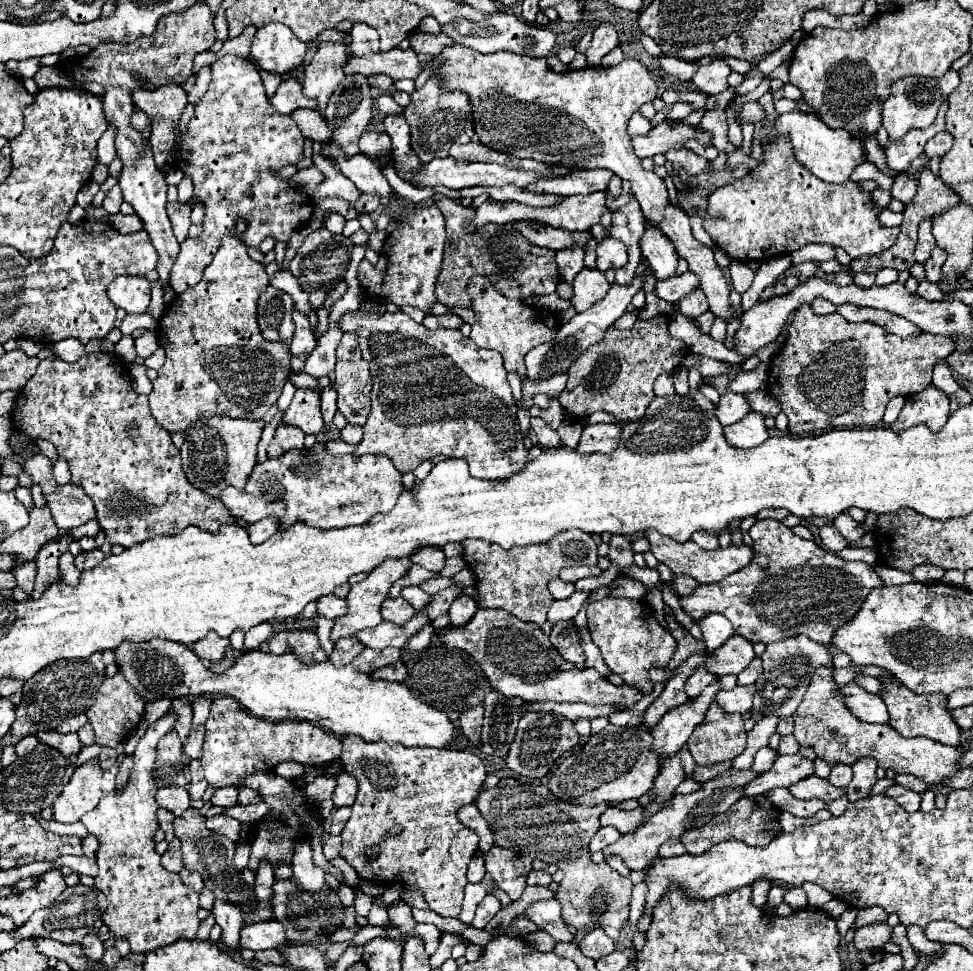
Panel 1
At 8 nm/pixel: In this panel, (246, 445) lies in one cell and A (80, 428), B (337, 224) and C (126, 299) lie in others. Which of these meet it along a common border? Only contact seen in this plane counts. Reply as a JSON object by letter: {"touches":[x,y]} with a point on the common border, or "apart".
{"A":{"touches":[190,480]},"B":"apart","C":"apart"}

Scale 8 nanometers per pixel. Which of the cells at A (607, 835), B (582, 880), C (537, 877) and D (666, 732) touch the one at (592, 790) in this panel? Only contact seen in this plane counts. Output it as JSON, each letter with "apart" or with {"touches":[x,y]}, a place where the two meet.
{"A":"apart","B":{"touches":[568,801]},"C":"apart","D":{"touches":[652,747]}}

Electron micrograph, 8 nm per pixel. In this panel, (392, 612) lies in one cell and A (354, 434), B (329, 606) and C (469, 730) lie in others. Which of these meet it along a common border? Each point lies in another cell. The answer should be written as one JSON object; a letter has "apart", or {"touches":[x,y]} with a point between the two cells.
{"A":"apart","B":"apart","C":"apart"}

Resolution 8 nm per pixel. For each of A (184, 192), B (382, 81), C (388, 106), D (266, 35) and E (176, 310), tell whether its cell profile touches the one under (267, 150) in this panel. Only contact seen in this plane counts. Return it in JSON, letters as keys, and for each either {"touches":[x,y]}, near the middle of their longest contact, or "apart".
{"A":{"touches":[192,186]},"B":"apart","C":"apart","D":{"touches":[254,63]},"E":{"touches":[212,259]}}

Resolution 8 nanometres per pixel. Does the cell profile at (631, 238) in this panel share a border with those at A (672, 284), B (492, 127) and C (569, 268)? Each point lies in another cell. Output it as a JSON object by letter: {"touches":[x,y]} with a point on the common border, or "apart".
{"A":"apart","B":{"touches":[640,207]},"C":"apart"}

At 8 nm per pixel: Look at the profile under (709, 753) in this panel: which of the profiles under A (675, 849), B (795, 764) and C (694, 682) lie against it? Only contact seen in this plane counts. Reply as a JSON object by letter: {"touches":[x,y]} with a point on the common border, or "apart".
{"A":"apart","B":"apart","C":"apart"}

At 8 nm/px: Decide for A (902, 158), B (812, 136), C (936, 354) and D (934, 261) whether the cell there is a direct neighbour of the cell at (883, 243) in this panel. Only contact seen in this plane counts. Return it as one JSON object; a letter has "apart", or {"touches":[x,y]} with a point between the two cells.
{"A":"apart","B":{"touches":[802,163]},"C":"apart","D":"apart"}

